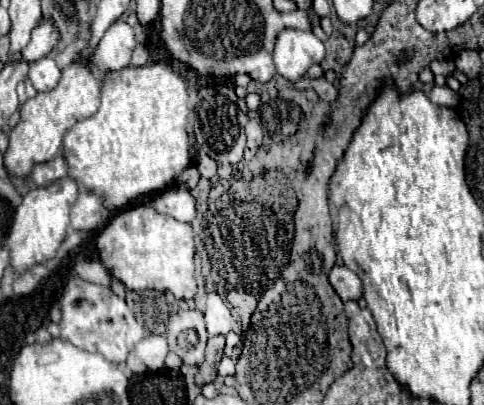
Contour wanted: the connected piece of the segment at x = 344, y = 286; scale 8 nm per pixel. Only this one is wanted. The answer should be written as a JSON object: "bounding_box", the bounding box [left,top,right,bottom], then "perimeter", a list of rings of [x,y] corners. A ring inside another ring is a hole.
{"bounding_box":[329,266,363,302],"perimeter":[[[333,266],[333,270],[329,272],[329,282],[343,302],[361,298],[363,284],[361,284],[359,276],[355,272],[351,272],[347,266]]]}

